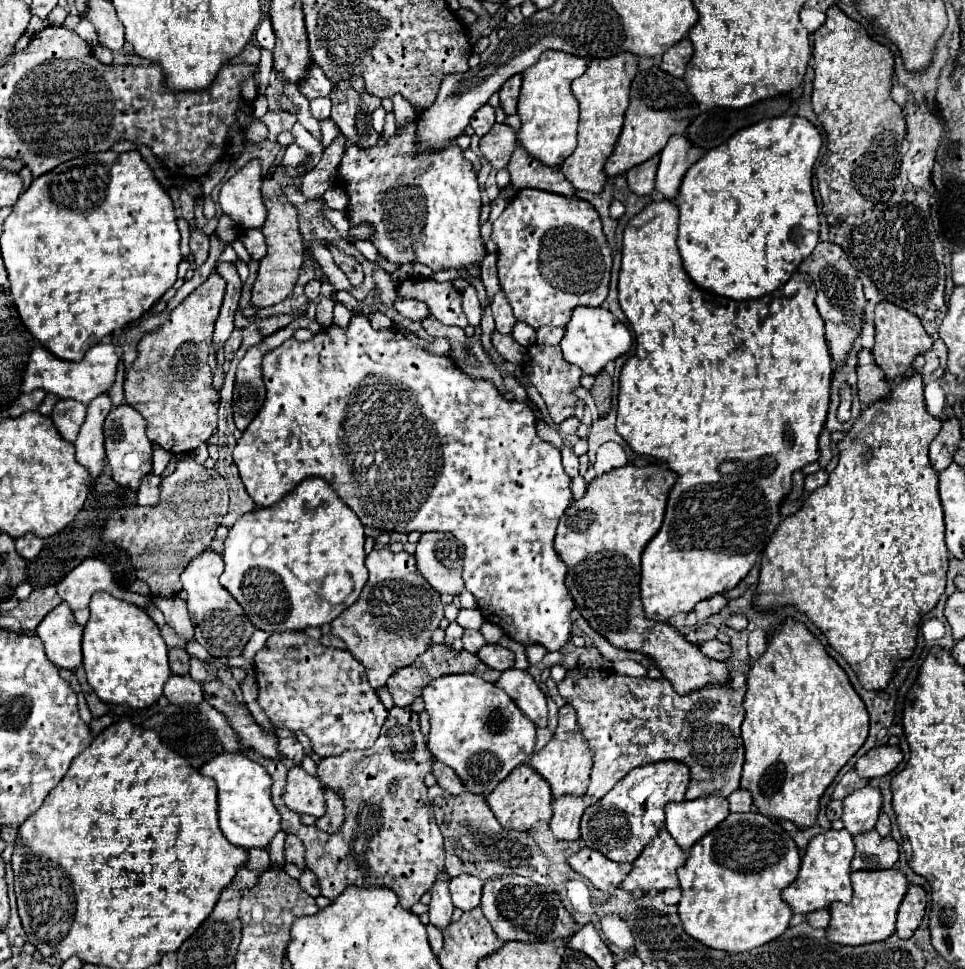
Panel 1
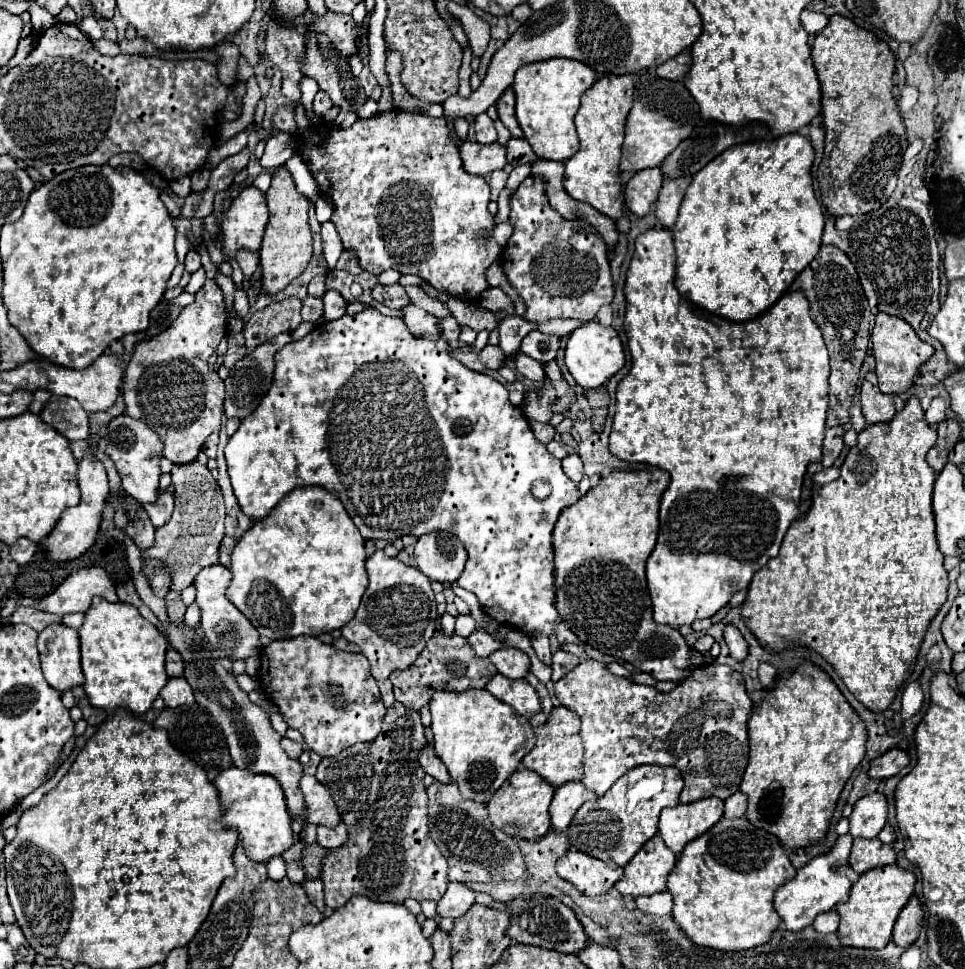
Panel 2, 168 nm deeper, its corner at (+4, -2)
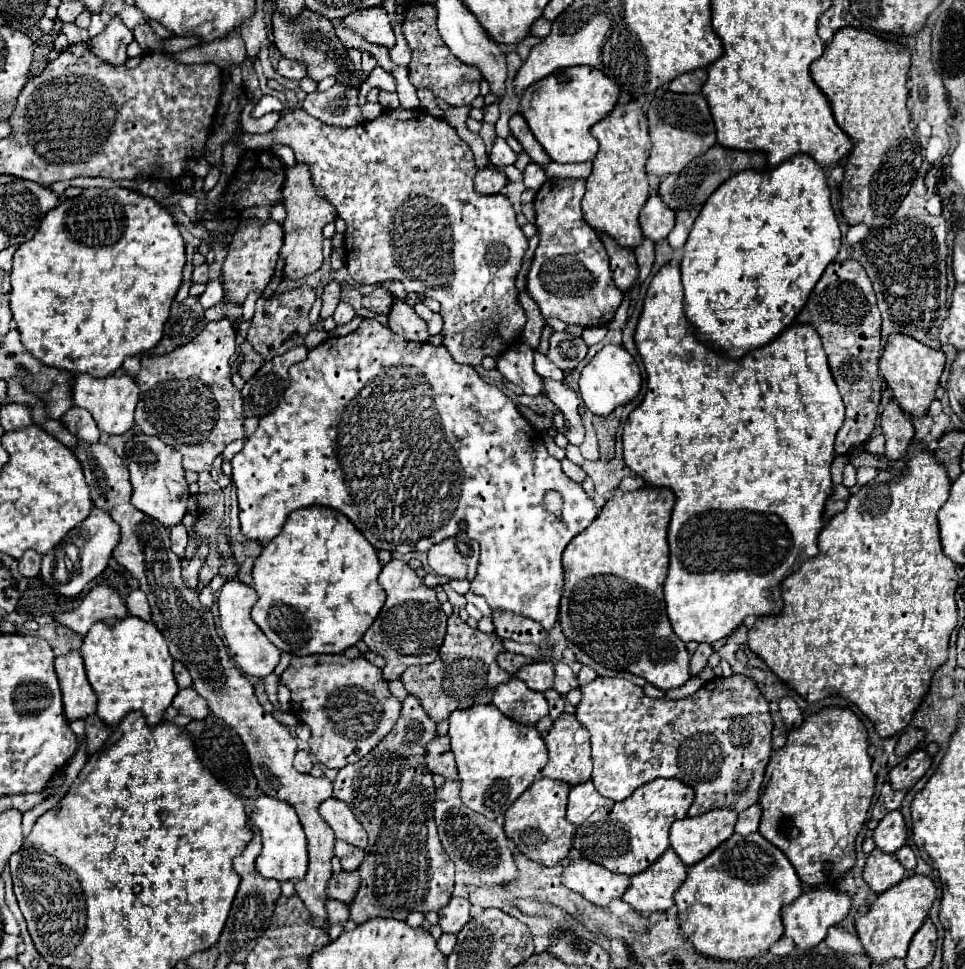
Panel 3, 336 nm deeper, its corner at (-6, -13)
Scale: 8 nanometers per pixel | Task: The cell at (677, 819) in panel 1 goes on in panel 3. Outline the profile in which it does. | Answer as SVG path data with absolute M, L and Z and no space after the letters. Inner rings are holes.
M712 809L702 817L674 821L670 827L670 847L686 865L694 865L730 839L734 825L736 813L732 809Z

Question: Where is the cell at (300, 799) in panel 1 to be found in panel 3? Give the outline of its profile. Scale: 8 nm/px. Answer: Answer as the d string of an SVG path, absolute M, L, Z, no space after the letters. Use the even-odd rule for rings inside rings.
M334 797L324 801L324 805L320 805L320 815L334 829L336 839L342 839L360 849L366 849L366 845L368 845L366 829L354 817L352 809L344 801L338 801Z

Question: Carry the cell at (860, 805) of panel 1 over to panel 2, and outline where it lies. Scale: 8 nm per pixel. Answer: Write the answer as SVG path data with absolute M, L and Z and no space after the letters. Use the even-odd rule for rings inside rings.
M880 792L856 800L850 814L850 834L856 838L876 838L886 824L886 796Z

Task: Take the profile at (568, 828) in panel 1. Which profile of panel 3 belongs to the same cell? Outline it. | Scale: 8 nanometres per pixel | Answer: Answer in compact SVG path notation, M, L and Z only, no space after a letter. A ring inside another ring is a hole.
M588 779L582 785L574 785L570 787L570 797L568 797L568 821L574 825L582 825L596 809L600 807L612 807L614 801L608 797L602 797L592 779Z

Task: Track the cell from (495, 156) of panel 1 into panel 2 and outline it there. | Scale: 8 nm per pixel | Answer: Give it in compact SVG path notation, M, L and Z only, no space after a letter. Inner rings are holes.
M466 140L460 146L460 156L462 156L466 172L484 176L492 170L504 168L504 164L506 164L506 146L502 146L500 142L480 144L480 142Z

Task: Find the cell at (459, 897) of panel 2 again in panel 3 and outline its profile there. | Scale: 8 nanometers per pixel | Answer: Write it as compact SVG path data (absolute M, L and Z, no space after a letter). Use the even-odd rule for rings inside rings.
M452 897L446 907L438 911L438 925L444 933L460 933L460 929L470 921L470 901L462 897Z

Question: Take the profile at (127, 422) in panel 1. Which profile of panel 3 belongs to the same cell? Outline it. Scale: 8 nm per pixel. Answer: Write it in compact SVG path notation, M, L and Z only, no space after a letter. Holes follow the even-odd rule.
M142 433L134 435L124 449L126 449L124 461L130 469L130 479L134 489L132 505L138 511L160 521L164 527L178 525L188 511L188 497L190 497L188 481L184 477L184 467L182 467L182 453L166 445L158 437L148 437Z

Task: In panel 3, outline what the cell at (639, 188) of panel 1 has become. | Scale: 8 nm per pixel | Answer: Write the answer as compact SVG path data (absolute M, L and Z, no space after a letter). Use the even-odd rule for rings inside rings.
M654 193L640 211L640 227L644 237L648 237L654 243L666 239L668 233L674 229L674 219L676 213L660 201L658 193Z

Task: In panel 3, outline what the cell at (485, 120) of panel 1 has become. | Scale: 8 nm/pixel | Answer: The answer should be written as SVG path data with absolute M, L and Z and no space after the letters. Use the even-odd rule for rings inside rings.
M496 139L494 147L492 147L492 153L490 153L490 161L498 167L504 167L504 165L514 165L518 159L518 155L510 149L510 145L504 141L504 139Z

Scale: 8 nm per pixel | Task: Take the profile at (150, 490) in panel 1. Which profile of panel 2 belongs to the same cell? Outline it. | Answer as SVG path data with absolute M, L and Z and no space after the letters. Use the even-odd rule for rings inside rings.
M172 488L160 490L158 492L158 500L152 504L142 504L142 508L146 510L146 514L150 516L154 526L162 526L162 522L166 522L166 518L170 518L172 508L174 508L174 498L172 498Z

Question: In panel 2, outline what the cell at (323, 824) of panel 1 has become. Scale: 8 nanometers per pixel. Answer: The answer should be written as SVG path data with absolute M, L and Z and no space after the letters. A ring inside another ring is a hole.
M340 822L334 828L326 828L326 826L318 826L318 844L322 848L338 848L346 842L346 826L344 822Z

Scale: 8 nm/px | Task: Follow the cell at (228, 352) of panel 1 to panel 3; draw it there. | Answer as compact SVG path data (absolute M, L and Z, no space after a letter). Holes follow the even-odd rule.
M246 341L242 343L242 347L240 347L240 349L242 349L242 353L244 353L246 357L244 357L244 363L240 365L240 369L238 369L238 371L240 371L240 375L248 381L248 379L250 379L250 377L260 369L260 367L262 367L264 359L262 359L256 351L252 351L252 347L250 347Z

